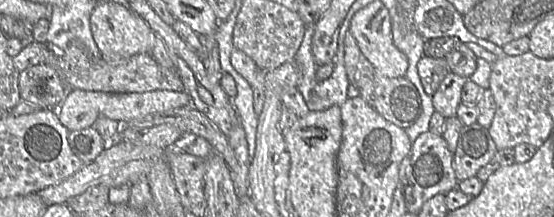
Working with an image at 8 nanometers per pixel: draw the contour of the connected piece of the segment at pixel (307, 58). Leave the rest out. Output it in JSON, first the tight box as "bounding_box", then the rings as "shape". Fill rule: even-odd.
{"bounding_box":[295,26,350,111],"shape":[[[306,26],[304,38],[295,57],[302,71],[298,89],[309,111],[322,111],[332,106],[341,106],[349,98],[347,91],[350,82],[344,65],[344,44],[338,44],[331,76],[322,82],[317,81],[316,71],[319,66],[312,53],[313,35],[314,27]]]}

